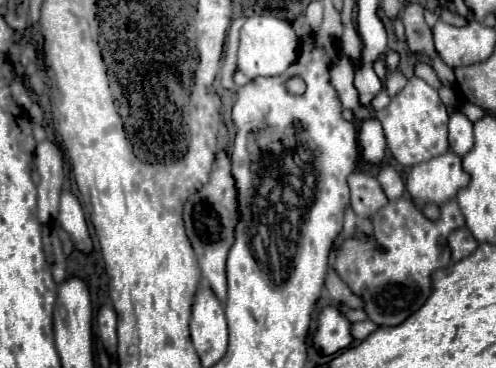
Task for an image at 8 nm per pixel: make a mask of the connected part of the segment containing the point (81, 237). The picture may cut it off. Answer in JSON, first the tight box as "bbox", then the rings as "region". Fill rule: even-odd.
{"bbox":[59,192,91,252],"region":[[[71,192],[61,194],[59,224],[61,224],[61,228],[65,228],[73,236],[79,250],[83,250],[83,252],[91,250],[91,238],[89,238],[89,232],[87,232],[83,208],[81,208],[79,200]]]}

